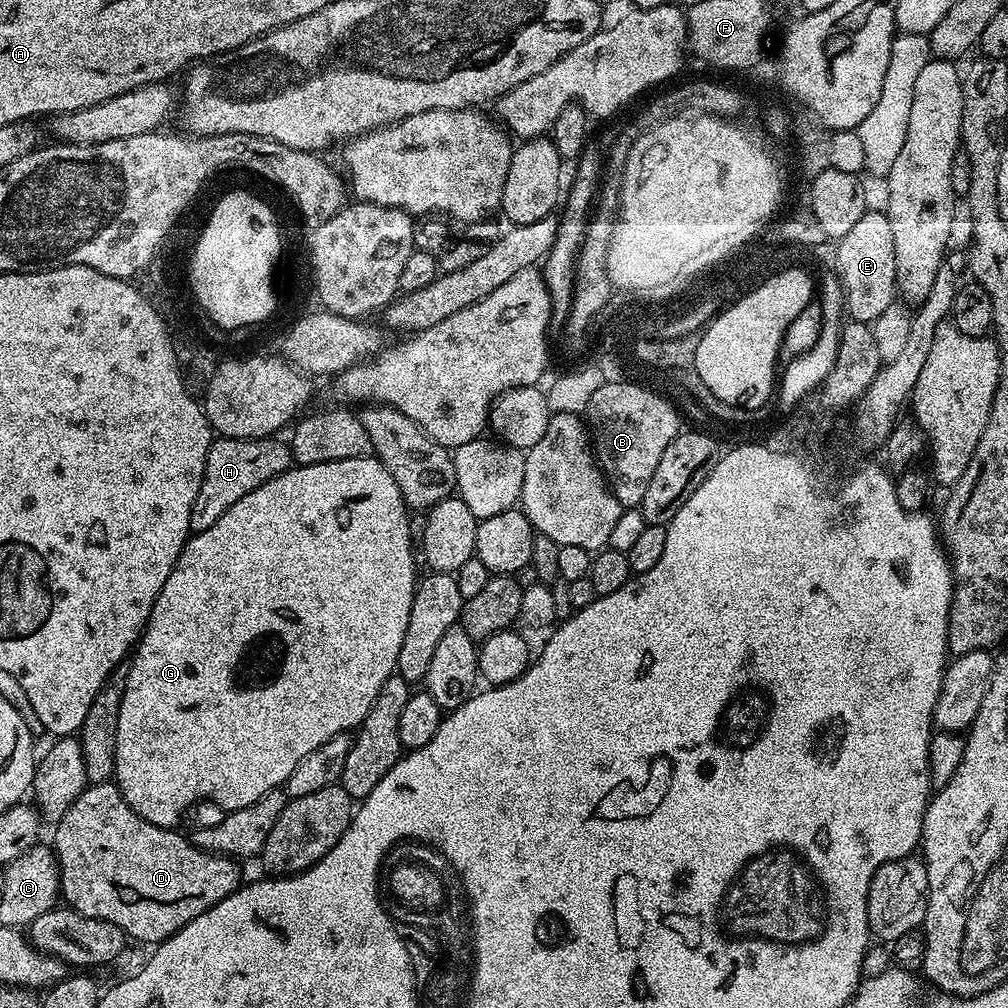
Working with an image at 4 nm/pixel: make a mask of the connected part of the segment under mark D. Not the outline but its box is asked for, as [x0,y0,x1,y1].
[54,782,242,946]

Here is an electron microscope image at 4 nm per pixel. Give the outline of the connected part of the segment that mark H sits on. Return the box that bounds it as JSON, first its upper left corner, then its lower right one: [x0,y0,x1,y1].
[190,438,293,533]

